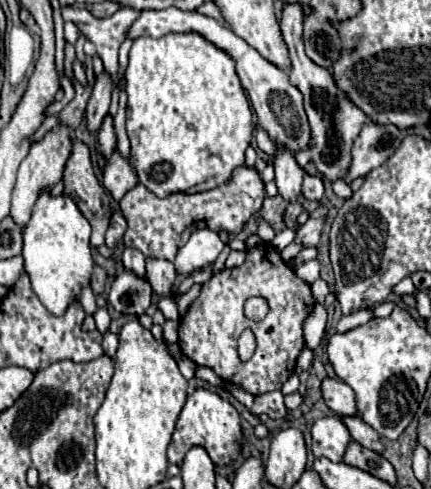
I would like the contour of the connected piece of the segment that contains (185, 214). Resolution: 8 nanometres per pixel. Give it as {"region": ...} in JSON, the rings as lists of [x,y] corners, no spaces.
{"region":[[[237,167],[231,181],[203,193],[171,193],[167,197],[157,197],[145,185],[137,183],[119,201],[121,211],[127,219],[127,231],[123,237],[125,247],[137,247],[145,257],[161,257],[175,261],[179,247],[183,247],[189,235],[197,229],[225,229],[229,233],[241,231],[247,219],[261,209],[265,197],[265,185],[253,167]]]}

